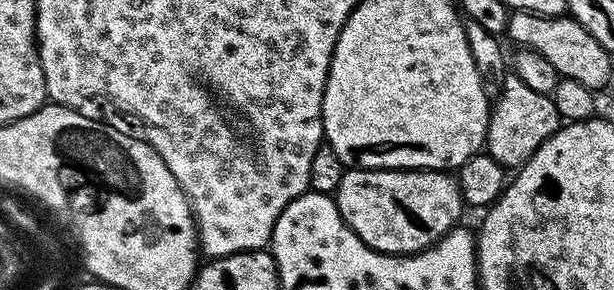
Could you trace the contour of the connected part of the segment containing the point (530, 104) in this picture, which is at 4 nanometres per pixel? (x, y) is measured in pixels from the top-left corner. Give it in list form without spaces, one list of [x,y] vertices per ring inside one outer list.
[[[508,75],[500,98],[491,106],[488,114],[488,130],[484,136],[486,152],[503,165],[505,170],[516,171],[532,158],[534,151],[554,136],[562,124],[558,107],[547,93],[539,93],[526,87],[522,79]]]

